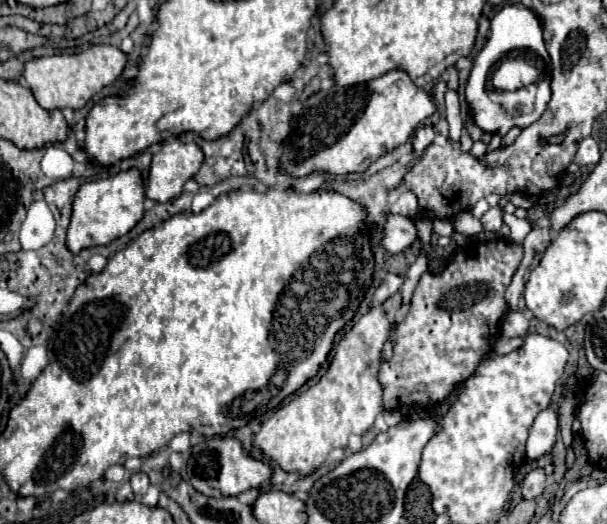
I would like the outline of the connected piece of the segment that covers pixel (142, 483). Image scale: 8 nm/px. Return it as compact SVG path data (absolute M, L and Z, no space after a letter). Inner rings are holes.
M134 473L132 479L130 479L130 483L132 483L132 489L134 489L136 497L144 495L148 491L148 487L150 487L150 481L148 481L146 473Z

